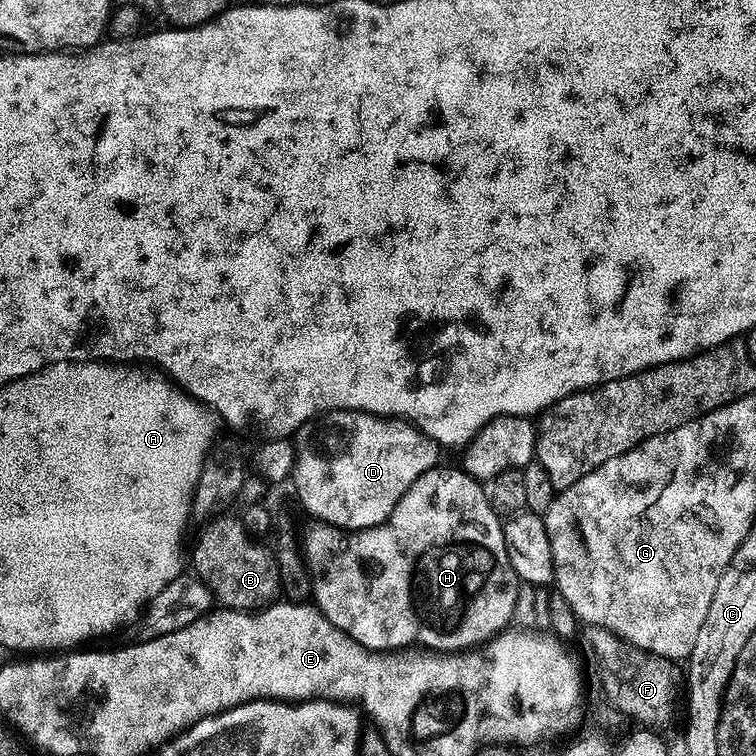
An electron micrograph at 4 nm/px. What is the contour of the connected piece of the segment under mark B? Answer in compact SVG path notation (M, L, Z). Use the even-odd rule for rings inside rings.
M221 514L204 527L204 537L192 556L192 564L195 575L211 588L215 603L238 612L254 612L277 603L281 595L277 557L268 553L263 543L251 539L243 519Z

